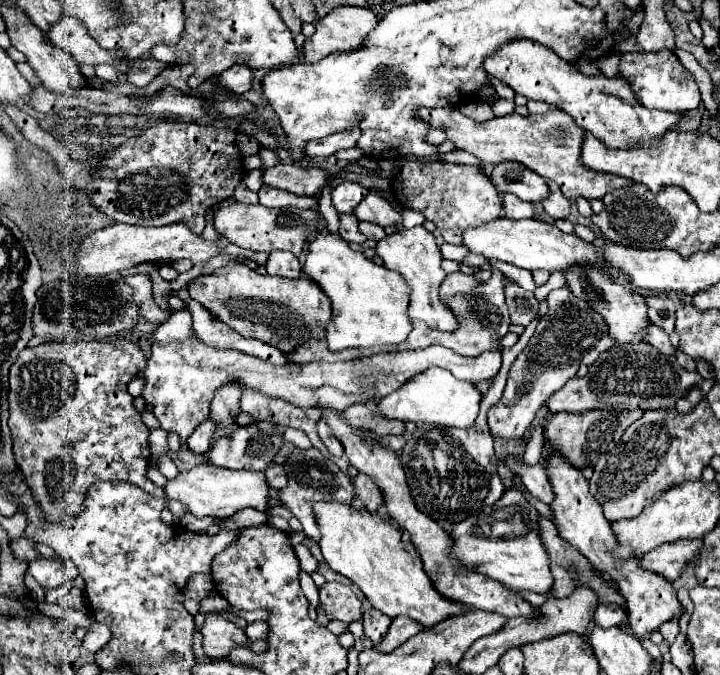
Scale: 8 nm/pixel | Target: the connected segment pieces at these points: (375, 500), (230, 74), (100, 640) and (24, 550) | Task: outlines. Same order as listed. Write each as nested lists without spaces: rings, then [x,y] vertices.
[[[358,474],[354,478],[354,486],[358,490],[356,496],[362,500],[362,504],[368,506],[368,510],[378,510],[378,506],[382,504],[382,494],[378,486],[374,486],[374,482],[366,474]]]
[[[232,66],[228,70],[224,70],[218,78],[228,90],[232,90],[234,94],[244,94],[252,88],[252,68],[250,66]]]
[[[92,622],[92,624],[86,628],[86,636],[84,636],[82,644],[84,644],[84,648],[86,648],[88,652],[96,652],[96,650],[100,650],[110,638],[112,638],[112,634],[110,634],[110,628],[108,628],[108,626],[104,626],[104,624],[100,624],[100,622]]]
[[[22,536],[22,538],[14,540],[10,546],[12,546],[14,554],[16,554],[20,560],[24,560],[24,562],[34,562],[34,560],[40,558],[40,554],[34,550],[34,544],[36,544],[34,540]]]

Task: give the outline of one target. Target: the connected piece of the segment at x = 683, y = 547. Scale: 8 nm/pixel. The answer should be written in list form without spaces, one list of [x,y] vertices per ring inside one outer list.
[[[684,540],[684,542],[660,546],[644,554],[640,560],[640,566],[648,572],[660,574],[668,582],[674,582],[684,570],[686,562],[700,550],[700,546],[702,546],[702,540]]]

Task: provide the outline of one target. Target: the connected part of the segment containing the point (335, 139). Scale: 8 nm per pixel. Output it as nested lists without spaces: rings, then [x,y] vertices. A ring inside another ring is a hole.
[[[354,126],[350,132],[336,132],[330,136],[324,136],[320,140],[312,140],[306,146],[308,156],[332,156],[342,148],[356,146],[356,140],[360,138],[360,126]]]

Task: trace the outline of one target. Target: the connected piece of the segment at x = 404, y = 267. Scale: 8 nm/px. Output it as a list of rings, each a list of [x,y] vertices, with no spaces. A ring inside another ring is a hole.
[[[414,226],[410,230],[402,228],[400,232],[394,232],[386,238],[382,238],[376,244],[376,252],[384,260],[384,266],[388,270],[400,272],[404,276],[404,280],[408,282],[408,286],[410,286],[408,318],[410,320],[422,320],[424,324],[428,324],[430,328],[436,328],[436,330],[456,330],[458,328],[456,316],[438,296],[438,288],[440,288],[442,280],[446,278],[446,272],[440,268],[442,256],[436,246],[436,240],[424,226]]]

